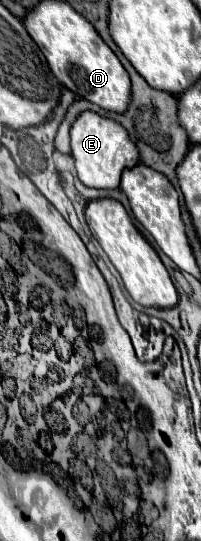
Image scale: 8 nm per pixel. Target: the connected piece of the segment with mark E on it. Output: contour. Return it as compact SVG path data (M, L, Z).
M91 110L81 112L71 126L71 156L75 158L79 180L91 188L117 188L121 172L137 166L139 162L137 146L131 142L125 128Z

